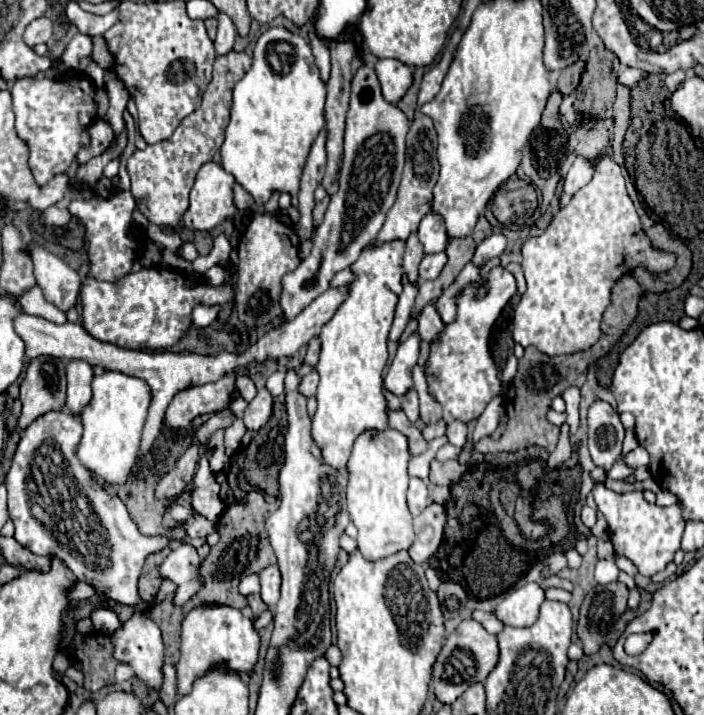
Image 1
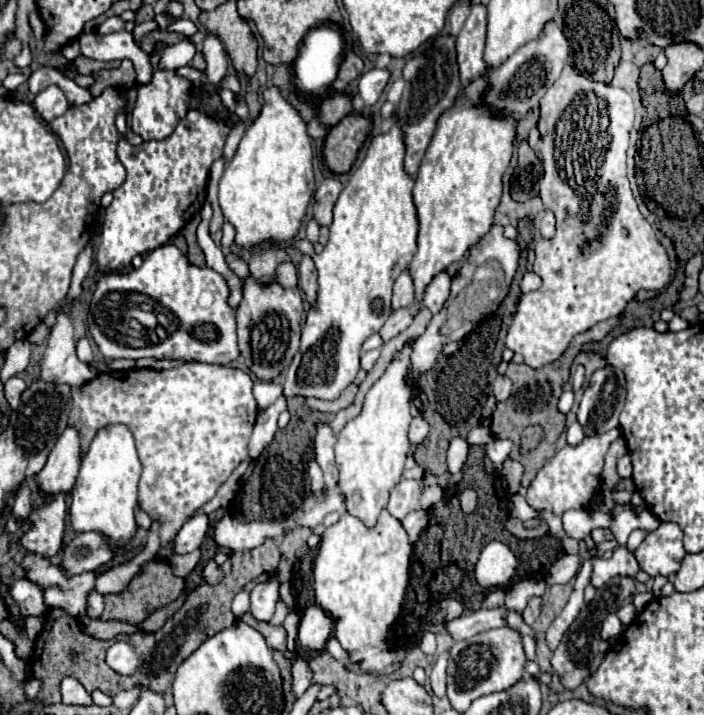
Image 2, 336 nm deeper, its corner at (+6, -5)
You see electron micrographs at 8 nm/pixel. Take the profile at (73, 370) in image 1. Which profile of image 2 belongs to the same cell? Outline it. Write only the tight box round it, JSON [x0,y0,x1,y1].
[37,426,81,492]

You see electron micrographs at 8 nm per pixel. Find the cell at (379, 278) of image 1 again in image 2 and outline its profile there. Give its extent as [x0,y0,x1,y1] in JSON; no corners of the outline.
[283,118,419,400]

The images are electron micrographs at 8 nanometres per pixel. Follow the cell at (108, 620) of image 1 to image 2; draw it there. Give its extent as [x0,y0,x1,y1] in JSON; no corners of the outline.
[21,552,97,616]

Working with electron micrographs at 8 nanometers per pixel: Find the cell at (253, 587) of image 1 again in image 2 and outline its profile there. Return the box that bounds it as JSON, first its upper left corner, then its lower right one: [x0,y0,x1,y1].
[233,590,249,618]

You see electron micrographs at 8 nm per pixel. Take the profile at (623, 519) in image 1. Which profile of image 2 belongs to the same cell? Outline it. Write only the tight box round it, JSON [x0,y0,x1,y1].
[635,522,685,576]

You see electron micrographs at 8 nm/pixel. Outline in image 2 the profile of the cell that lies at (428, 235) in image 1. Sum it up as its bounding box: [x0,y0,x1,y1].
[393,270,415,308]

